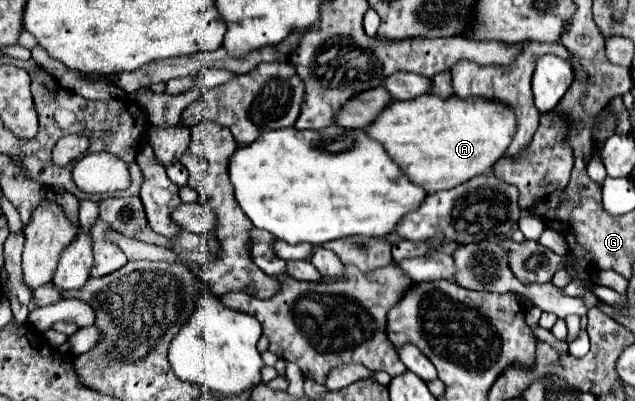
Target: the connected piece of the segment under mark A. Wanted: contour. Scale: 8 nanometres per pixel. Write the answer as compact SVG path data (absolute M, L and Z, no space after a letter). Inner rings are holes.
M421 95L409 101L393 101L365 131L383 143L387 153L397 161L401 171L417 185L425 187L427 193L441 189L453 189L477 175L487 173L493 165L505 155L505 149L511 145L511 139L517 131L517 119L513 109L495 99L485 97L439 97L439 95Z

